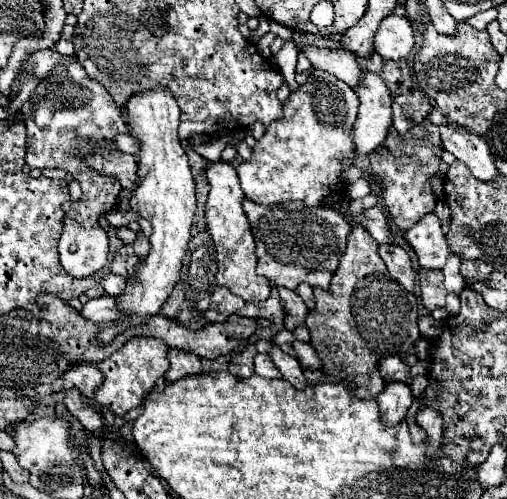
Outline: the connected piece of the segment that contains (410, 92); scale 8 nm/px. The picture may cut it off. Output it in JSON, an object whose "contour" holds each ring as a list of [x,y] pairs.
{"contour":[[[372,53],[366,59],[366,71],[376,73],[384,79],[386,87],[392,93],[392,123],[400,133],[406,133],[414,123],[422,121],[432,105],[426,95],[414,85],[410,69],[404,59],[388,61]]]}

